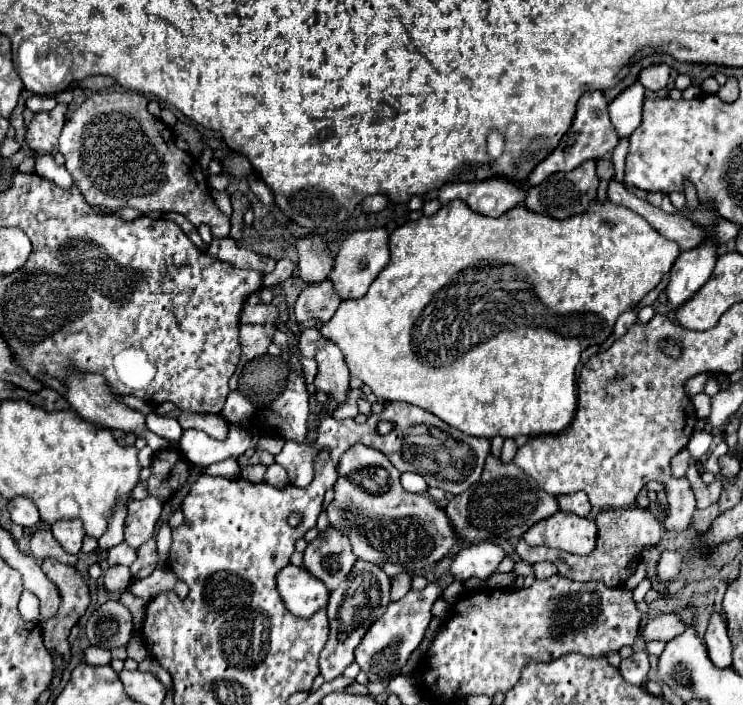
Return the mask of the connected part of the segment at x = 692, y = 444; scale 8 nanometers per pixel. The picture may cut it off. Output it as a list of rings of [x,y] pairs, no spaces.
[[[695,429],[693,435],[691,435],[691,439],[689,439],[689,443],[687,443],[687,449],[689,449],[689,453],[691,453],[695,459],[699,459],[701,455],[705,455],[705,453],[709,451],[711,441],[713,441],[713,435],[711,435],[709,431],[705,431],[705,429]]]

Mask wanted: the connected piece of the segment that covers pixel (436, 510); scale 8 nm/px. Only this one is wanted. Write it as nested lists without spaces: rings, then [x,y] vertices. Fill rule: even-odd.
[[[357,443],[343,453],[337,473],[339,477],[333,485],[335,497],[325,509],[329,523],[349,537],[353,553],[359,559],[379,565],[389,577],[403,569],[421,573],[459,543],[445,509],[427,495],[407,493],[399,483],[401,473],[381,451]]]

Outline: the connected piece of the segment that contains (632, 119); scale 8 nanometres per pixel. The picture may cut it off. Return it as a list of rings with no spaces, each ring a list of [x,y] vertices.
[[[637,81],[629,89],[625,89],[611,105],[609,105],[609,117],[613,123],[613,129],[619,139],[631,137],[631,133],[641,125],[643,115],[643,85]]]

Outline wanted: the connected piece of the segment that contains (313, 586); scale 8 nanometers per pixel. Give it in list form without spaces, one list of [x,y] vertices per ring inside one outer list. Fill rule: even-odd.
[[[287,565],[277,573],[277,589],[285,607],[295,617],[311,617],[329,601],[329,589],[307,569]]]

